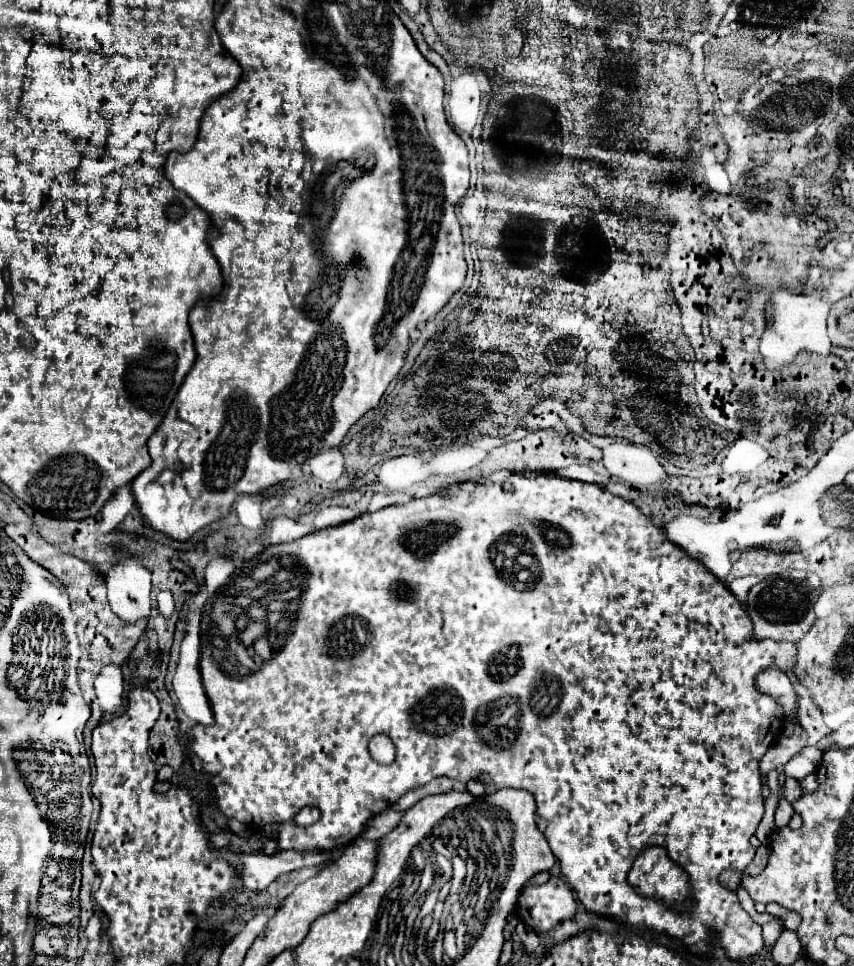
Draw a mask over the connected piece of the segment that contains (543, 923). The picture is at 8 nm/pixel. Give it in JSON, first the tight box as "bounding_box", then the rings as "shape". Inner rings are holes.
{"bounding_box":[516,880,576,932],"shape":[[[548,880],[542,886],[526,886],[516,904],[516,916],[536,932],[546,932],[562,920],[572,918],[576,912],[576,900],[566,880]]]}

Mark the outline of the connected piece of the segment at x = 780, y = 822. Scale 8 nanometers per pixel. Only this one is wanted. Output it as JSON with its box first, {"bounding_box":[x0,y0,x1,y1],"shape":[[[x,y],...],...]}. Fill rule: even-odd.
{"bounding_box":[776,798,794,828],"shape":[[[780,798],[780,804],[776,808],[776,828],[782,828],[790,822],[790,818],[794,816],[794,808],[786,798]]]}

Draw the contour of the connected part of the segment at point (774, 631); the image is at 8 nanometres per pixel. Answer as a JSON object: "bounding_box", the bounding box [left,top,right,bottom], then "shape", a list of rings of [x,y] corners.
{"bounding_box":[748,580,816,642],"shape":[[[762,580],[750,588],[748,594],[748,616],[754,622],[754,636],[756,638],[772,638],[776,642],[798,642],[800,638],[794,638],[794,634],[806,634],[806,630],[814,624],[814,598],[816,590],[808,582],[794,582],[794,580]]]}

